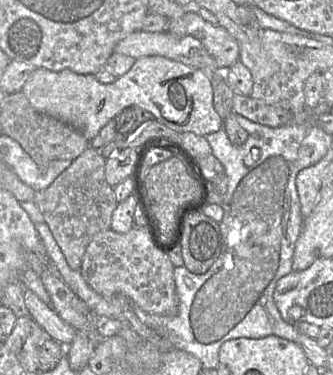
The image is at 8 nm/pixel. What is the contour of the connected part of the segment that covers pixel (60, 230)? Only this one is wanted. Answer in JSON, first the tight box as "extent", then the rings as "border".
{"extent":[34,146,118,272],"border":[[[90,146],[49,187],[35,192],[34,202],[72,270],[81,272],[86,248],[93,237],[111,229],[112,214],[118,202],[114,188],[106,181],[105,166],[106,159]]]}

